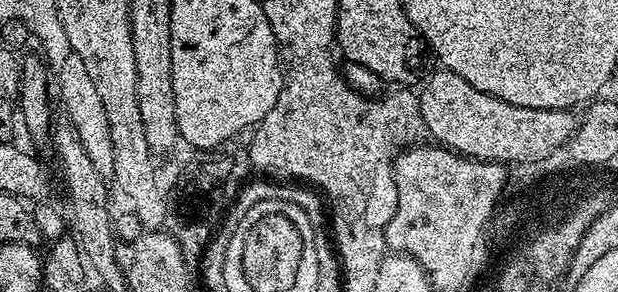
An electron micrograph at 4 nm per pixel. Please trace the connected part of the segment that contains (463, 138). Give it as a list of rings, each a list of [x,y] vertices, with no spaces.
[[[438,69],[423,85],[418,100],[429,138],[435,144],[484,163],[504,165],[508,159],[538,160],[541,156],[547,156],[547,152],[553,151],[573,130],[574,120],[578,117],[570,109],[528,109],[500,101],[500,97],[492,97],[468,85],[464,77],[445,69]]]

